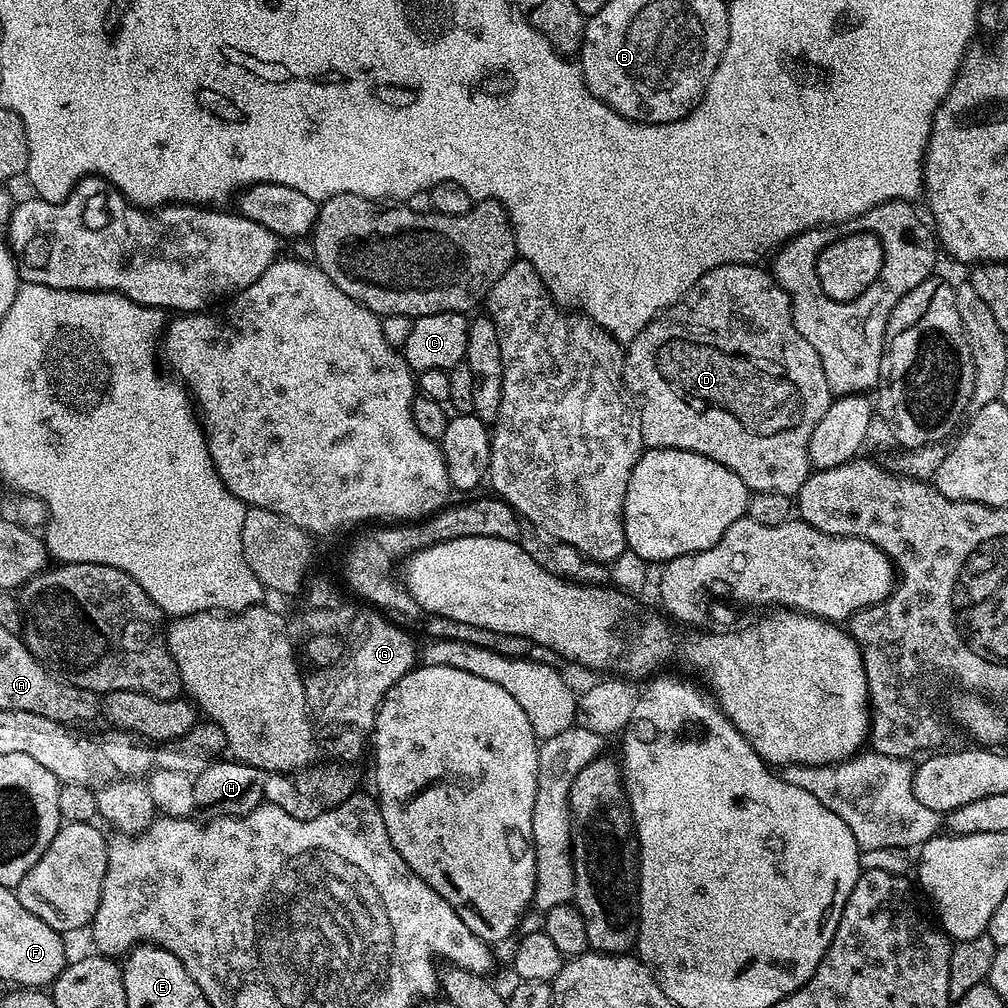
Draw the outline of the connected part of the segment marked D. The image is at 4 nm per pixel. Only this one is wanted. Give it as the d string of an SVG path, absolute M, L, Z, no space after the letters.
M723 264L714 270L710 270L693 288L684 295L680 301L666 312L660 313L655 320L649 322L640 331L638 338L634 338L628 345L624 354L624 383L636 392L641 392L648 399L642 420L644 443L648 448L677 448L687 452L697 452L738 474L742 482L752 492L773 492L792 498L800 491L810 473L810 461L808 458L808 443L810 434L814 434L814 426L826 414L826 410L832 406L834 394L826 382L826 374L822 370L822 364L818 358L818 352L814 346L798 334L798 330L792 321L792 303L789 296L775 276L767 269L752 264Z

